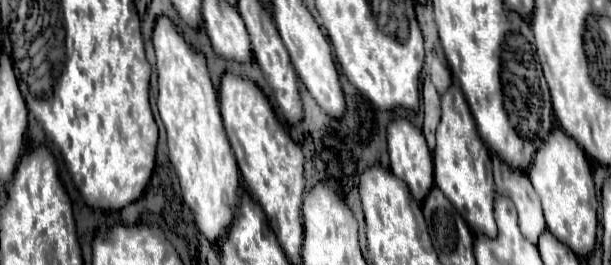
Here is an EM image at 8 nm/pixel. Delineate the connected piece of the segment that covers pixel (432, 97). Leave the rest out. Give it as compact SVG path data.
M425 80L423 84L423 104L425 104L425 124L423 124L423 134L427 138L429 148L435 148L435 130L439 124L439 114L441 114L441 102L439 102L439 92L433 86L431 80Z

